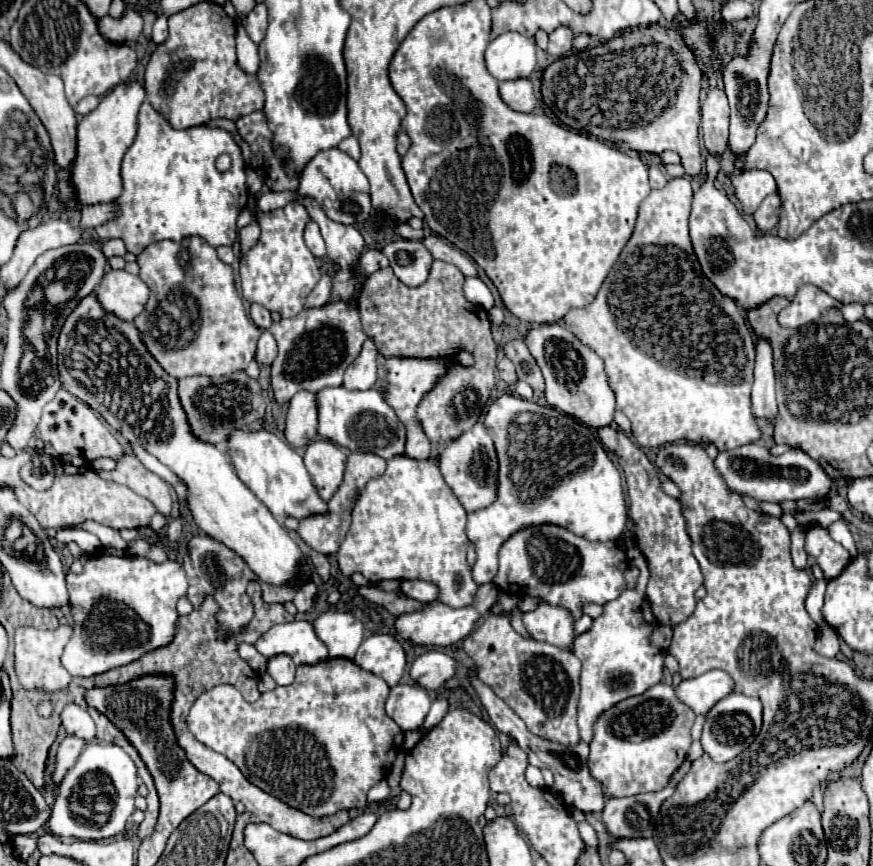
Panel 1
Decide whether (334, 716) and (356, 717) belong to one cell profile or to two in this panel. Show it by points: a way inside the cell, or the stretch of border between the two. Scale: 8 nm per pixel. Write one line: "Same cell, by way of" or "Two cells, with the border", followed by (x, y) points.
Same cell, by way of (342, 723)

